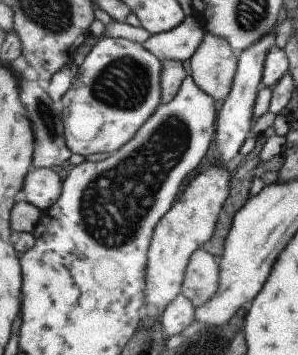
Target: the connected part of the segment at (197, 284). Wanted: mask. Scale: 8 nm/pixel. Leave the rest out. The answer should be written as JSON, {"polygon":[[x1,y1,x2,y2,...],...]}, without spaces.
{"polygon":[[197,249,188,260,180,286,182,295,198,307,215,294,219,269,211,256,204,249]]}

